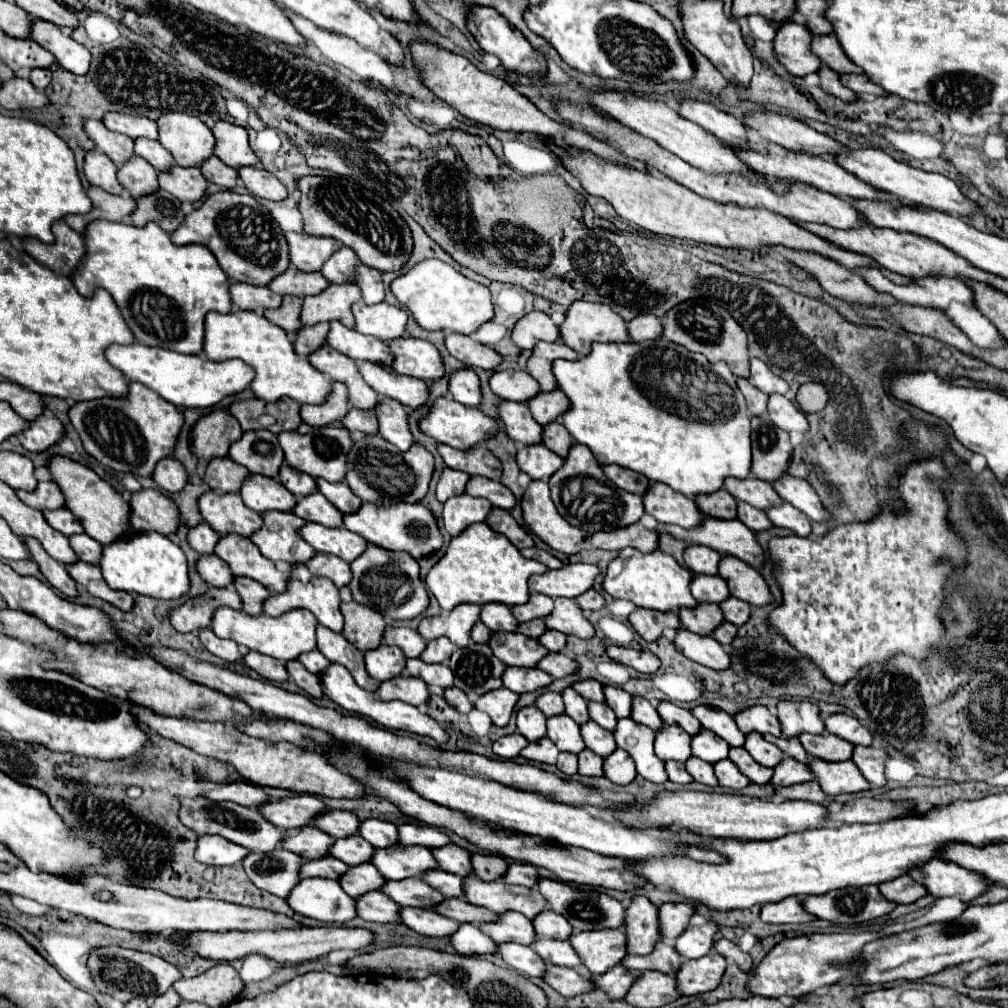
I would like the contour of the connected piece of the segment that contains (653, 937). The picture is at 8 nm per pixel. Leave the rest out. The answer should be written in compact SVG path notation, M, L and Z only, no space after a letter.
M632 897L624 913L624 933L626 951L634 955L646 955L652 951L654 943L660 941L658 933L658 907L654 907L646 897Z

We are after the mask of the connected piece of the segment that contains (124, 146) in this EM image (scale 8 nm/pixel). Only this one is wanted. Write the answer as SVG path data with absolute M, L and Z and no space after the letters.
M98 119L86 121L84 131L86 131L88 139L94 141L94 145L102 153L106 153L118 167L122 161L126 161L128 157L134 155L134 141L126 139L122 133L114 133L114 131L106 129L104 123Z

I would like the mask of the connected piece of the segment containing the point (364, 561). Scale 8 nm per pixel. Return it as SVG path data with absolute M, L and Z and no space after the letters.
M368 545L366 553L350 563L352 581L348 585L356 603L362 603L378 613L386 621L414 619L428 607L428 591L424 589L418 573L418 563L408 553L394 553L380 549L378 545Z

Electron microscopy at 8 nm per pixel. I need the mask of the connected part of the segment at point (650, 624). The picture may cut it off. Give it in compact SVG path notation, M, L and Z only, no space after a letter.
M634 609L628 615L630 625L634 627L634 631L646 639L646 641L656 641L662 635L662 629L670 627L670 629L678 629L680 619L676 613L654 613L654 609Z

